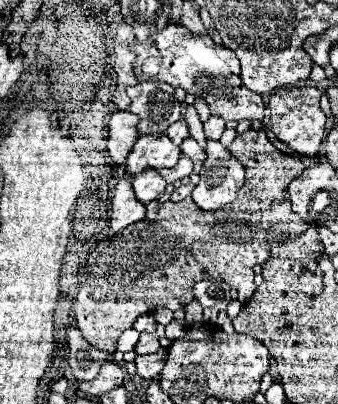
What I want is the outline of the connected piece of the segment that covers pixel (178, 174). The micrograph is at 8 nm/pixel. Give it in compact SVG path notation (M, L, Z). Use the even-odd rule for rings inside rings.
M179 156L179 162L173 166L173 168L169 168L169 170L163 170L161 172L161 176L169 182L169 184L173 184L173 182L177 182L177 180L183 180L183 178L189 178L189 174L193 172L193 162L191 160L187 160L187 156Z

